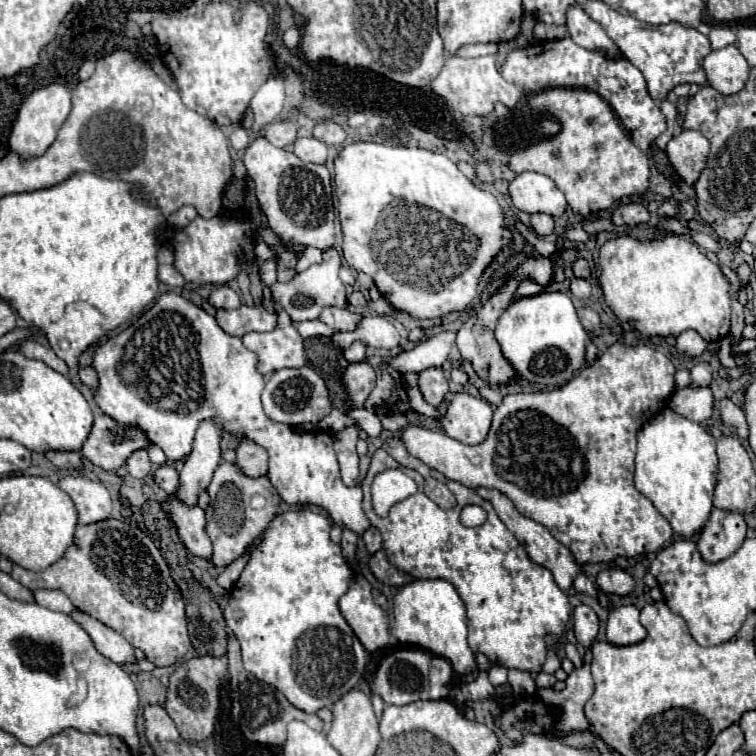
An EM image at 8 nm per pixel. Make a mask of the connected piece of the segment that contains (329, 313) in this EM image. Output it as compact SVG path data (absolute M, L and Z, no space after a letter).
M328 307L320 315L320 321L324 321L326 325L330 325L336 331L354 331L358 327L360 319L362 319L360 313L352 313L348 309L340 309L340 307Z

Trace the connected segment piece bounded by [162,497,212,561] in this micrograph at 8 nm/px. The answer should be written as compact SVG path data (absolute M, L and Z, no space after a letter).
M170 497L166 505L162 505L164 511L168 511L178 527L178 535L184 541L186 549L192 555L198 555L206 561L212 557L212 541L206 535L206 515L200 507L188 507L176 501L176 497Z

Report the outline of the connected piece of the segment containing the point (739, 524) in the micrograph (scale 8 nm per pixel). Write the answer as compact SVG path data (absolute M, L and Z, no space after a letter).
M714 507L698 539L698 551L708 563L718 563L742 545L746 529L746 521L738 511Z

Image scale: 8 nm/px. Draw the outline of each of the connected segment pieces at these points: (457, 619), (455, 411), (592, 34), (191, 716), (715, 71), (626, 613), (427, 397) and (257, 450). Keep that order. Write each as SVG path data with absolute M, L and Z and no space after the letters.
M424 579L404 585L394 597L392 633L400 643L420 645L434 655L450 659L456 673L466 675L474 669L476 657L466 641L466 609L456 589L444 579Z
M456 393L442 417L444 433L466 445L478 445L486 439L492 423L492 407L480 397Z
M570 7L566 11L566 27L568 27L570 39L574 43L578 43L580 47L586 47L590 51L596 51L596 53L616 59L618 47L614 45L614 41L580 7Z
M194 657L178 665L170 677L166 711L176 723L180 735L186 741L202 741L214 731L214 721L220 707L220 685L228 677L228 659L226 657Z
M726 45L718 51L712 51L702 65L708 83L722 95L738 93L748 81L750 65L746 63L736 45Z
M634 605L614 607L610 609L610 617L606 623L606 639L610 645L626 647L640 643L646 637L646 629L638 619L638 609Z
M428 367L418 373L418 389L426 403L438 407L448 393L448 381L440 367Z
M242 439L240 445L236 447L234 465L248 477L262 477L268 473L268 455L260 445L256 445L248 439Z

